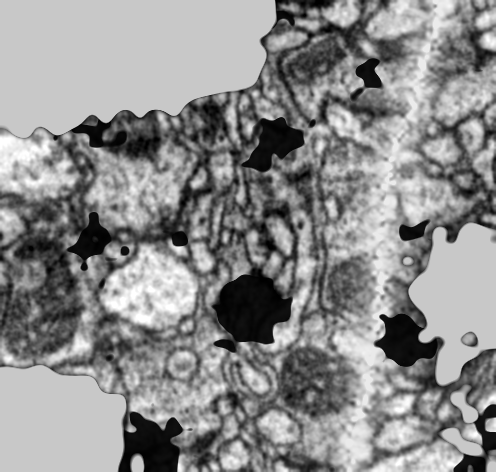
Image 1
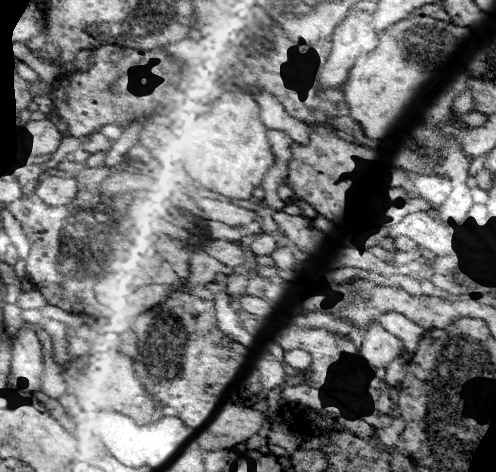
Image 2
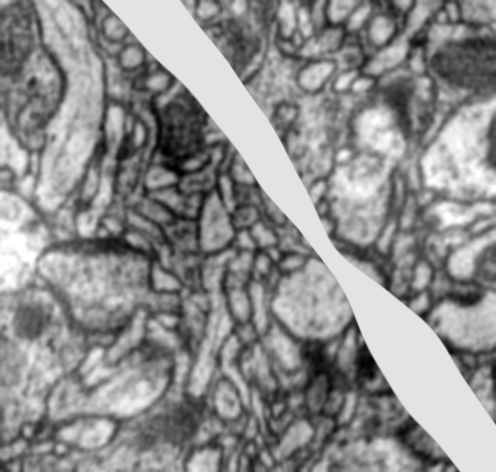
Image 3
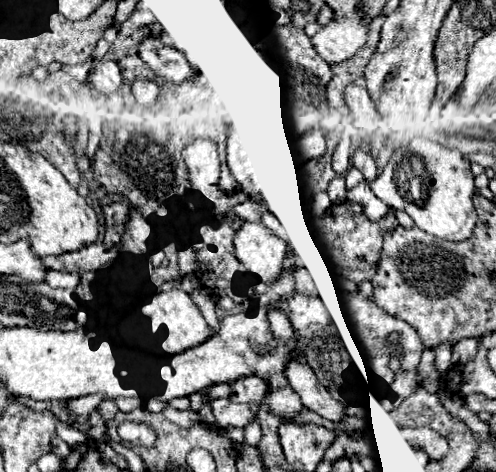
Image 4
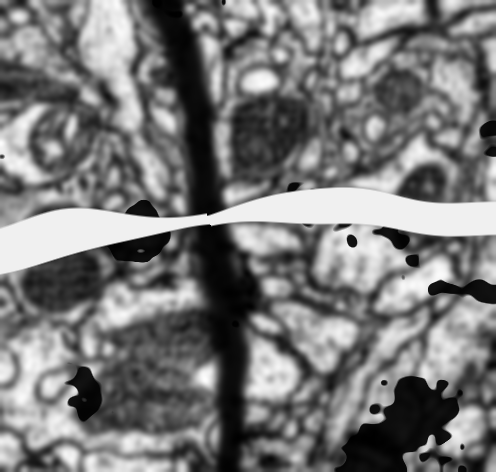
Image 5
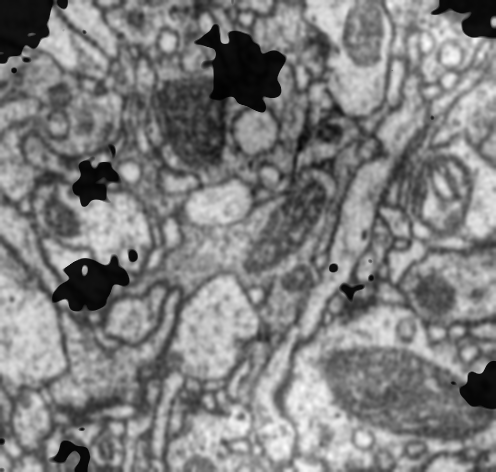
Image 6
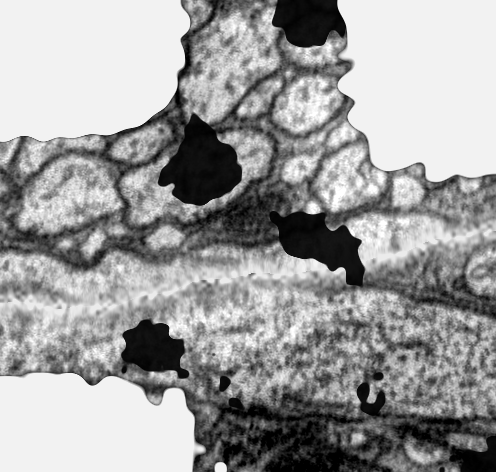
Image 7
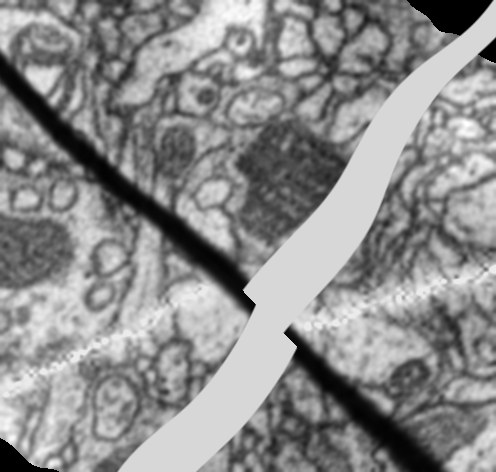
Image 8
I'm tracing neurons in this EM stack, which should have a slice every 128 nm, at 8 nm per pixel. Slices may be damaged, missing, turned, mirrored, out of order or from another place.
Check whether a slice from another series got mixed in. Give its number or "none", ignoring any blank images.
7

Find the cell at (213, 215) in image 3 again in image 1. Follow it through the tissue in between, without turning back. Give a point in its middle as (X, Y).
(282, 237)

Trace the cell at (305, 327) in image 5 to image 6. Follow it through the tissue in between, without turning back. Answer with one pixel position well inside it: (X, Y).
(132, 319)

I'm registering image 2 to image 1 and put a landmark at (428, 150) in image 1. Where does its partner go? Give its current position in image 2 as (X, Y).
(251, 441)

